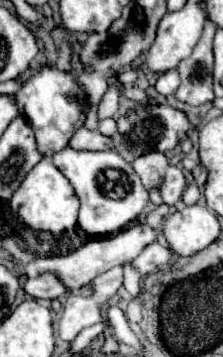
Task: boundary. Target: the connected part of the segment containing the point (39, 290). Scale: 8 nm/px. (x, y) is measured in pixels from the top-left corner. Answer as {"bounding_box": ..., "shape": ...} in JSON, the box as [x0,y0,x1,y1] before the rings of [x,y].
{"bounding_box":[23,273,67,299],"shape":[[[45,273],[45,275],[39,275],[35,279],[27,279],[23,283],[23,291],[35,299],[59,299],[67,293],[65,285],[51,273]]]}

